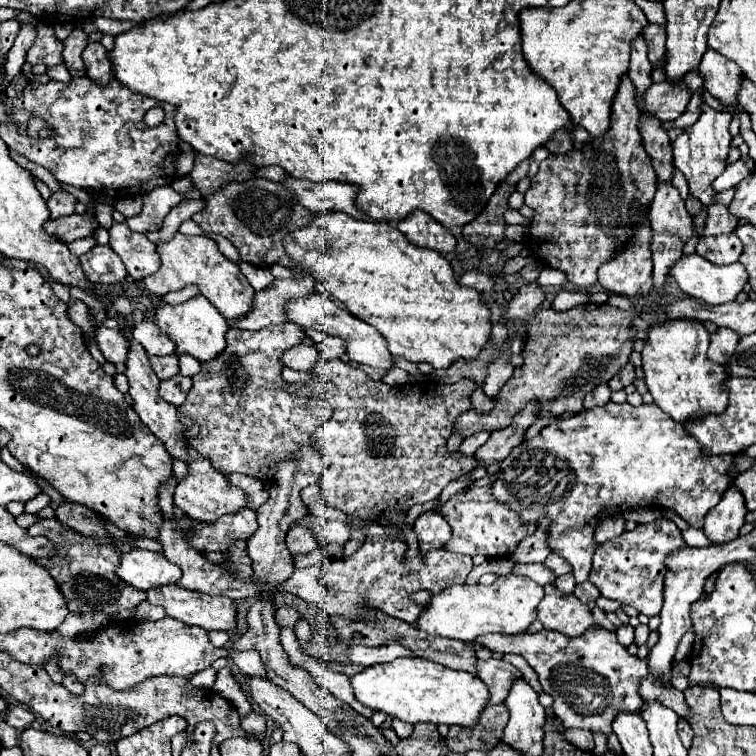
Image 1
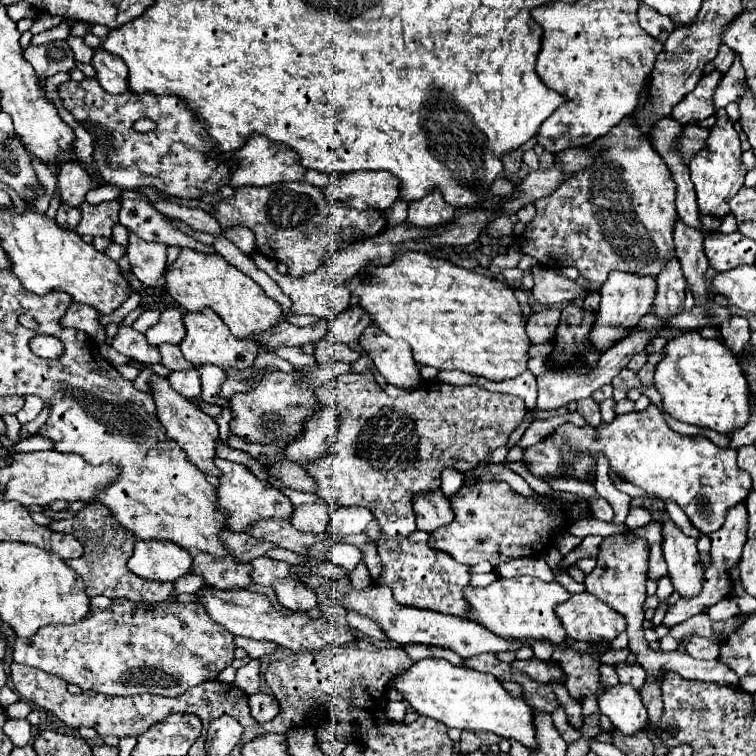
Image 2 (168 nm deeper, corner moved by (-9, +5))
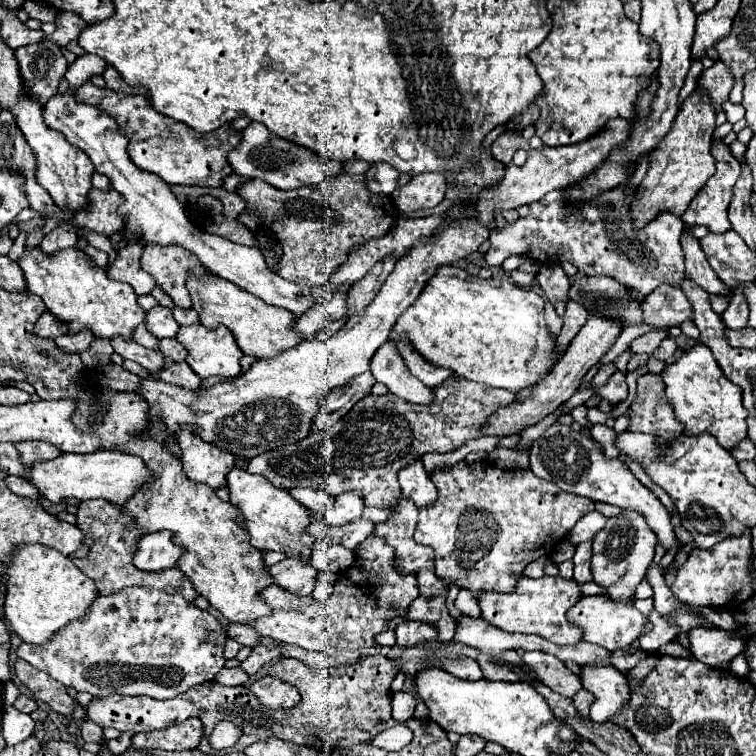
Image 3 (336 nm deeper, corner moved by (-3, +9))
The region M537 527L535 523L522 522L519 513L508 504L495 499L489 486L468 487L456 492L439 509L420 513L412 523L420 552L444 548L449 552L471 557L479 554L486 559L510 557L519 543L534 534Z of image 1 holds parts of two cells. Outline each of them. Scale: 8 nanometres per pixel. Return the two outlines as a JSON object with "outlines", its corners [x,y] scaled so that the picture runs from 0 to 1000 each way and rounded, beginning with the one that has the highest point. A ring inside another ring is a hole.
{"outlines":[[[[647,643],[615,646],[603,651],[581,672],[597,698],[597,713],[585,722],[587,728],[623,737],[632,733],[643,739],[675,737],[694,710],[706,706],[712,697],[708,692],[690,690],[689,681],[672,667],[653,659]]],[[[581,673],[556,679],[556,683],[548,685],[545,701],[549,702],[556,730],[585,725],[598,706]]]]}

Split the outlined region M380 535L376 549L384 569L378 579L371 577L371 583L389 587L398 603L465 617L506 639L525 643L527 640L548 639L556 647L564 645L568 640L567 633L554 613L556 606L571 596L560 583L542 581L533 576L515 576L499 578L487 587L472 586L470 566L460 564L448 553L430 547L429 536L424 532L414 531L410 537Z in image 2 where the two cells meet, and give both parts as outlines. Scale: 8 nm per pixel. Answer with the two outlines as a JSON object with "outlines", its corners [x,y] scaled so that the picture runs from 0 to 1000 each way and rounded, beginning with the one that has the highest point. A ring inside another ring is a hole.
{"outlines":[[[[548,702],[542,710],[519,710],[507,705],[503,708],[497,726],[508,753],[500,766],[491,763],[492,772],[515,776],[522,794],[538,803],[604,816],[619,812],[620,802],[612,790],[612,779],[622,772],[624,763],[620,747],[608,746],[593,731],[569,724],[567,709],[558,702]]],[[[705,762],[660,765],[644,776],[619,772],[612,779],[612,790],[620,802],[615,817],[669,845],[694,851],[697,847],[725,845],[737,856],[746,853],[751,844],[733,806],[754,788],[755,784],[751,784],[741,771],[717,769]]]]}

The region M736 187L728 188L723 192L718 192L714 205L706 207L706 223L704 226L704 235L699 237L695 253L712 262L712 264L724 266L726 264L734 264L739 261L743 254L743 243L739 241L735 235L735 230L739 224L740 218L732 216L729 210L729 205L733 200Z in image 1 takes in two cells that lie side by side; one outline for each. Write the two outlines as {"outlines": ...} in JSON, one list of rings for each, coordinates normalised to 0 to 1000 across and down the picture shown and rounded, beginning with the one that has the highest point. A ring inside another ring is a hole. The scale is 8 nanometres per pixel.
{"outlines":[[[[974,247],[950,254],[946,270],[934,274],[933,312],[964,310],[975,303],[979,288],[968,286],[964,278],[972,253]]],[[[972,307],[964,310],[925,313],[919,335],[942,347],[942,349],[958,352],[978,345],[983,336],[983,321],[978,319]]]]}

